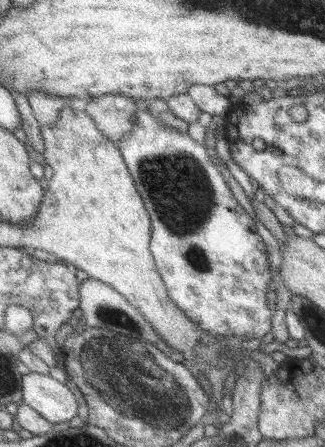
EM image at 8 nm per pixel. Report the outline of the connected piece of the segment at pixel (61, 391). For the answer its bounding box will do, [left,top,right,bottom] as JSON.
[20,372,76,423]

